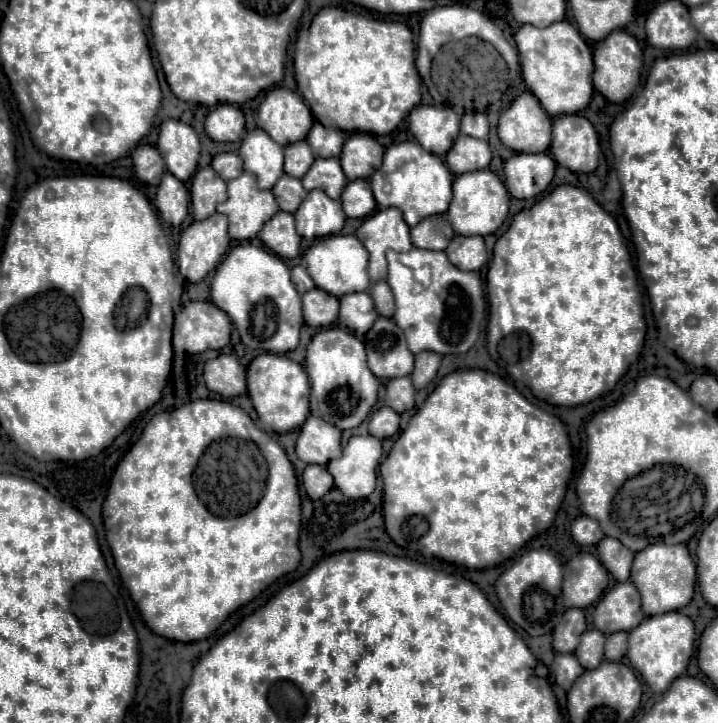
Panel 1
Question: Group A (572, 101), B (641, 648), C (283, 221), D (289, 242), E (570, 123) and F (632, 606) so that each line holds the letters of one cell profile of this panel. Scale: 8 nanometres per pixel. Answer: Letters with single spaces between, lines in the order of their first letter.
A
B
C D
E
F

